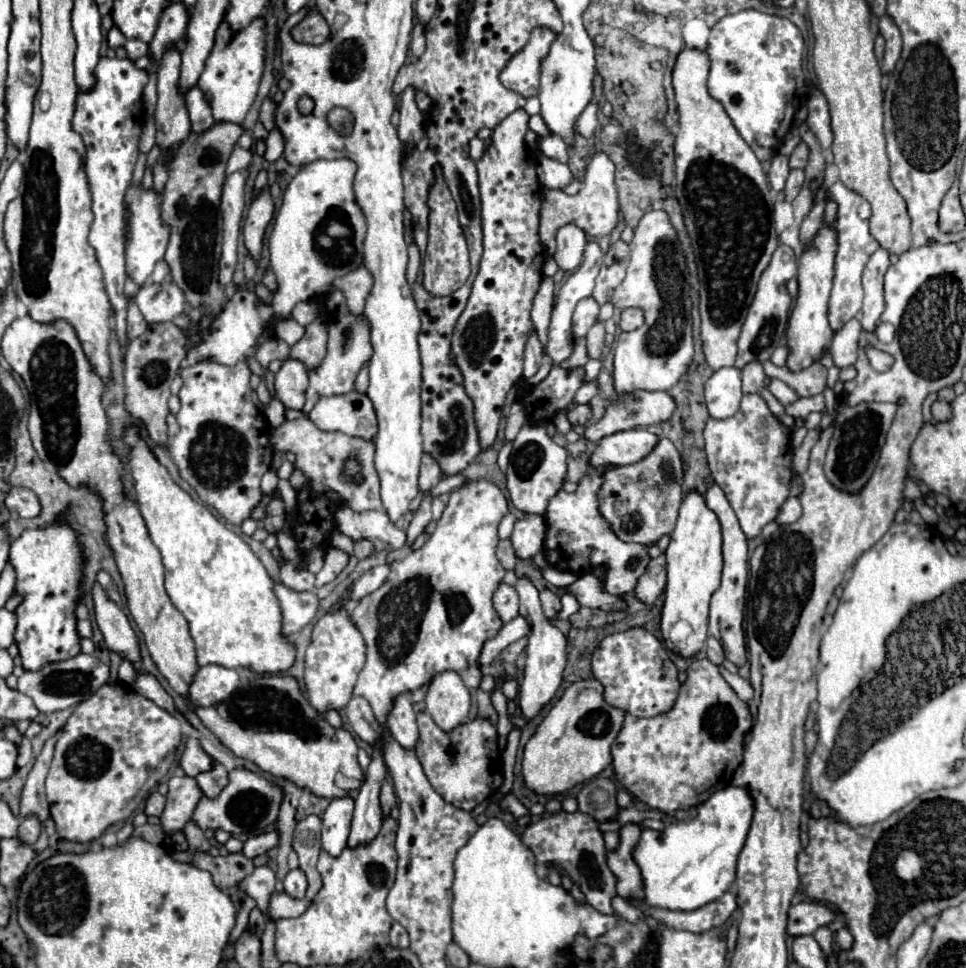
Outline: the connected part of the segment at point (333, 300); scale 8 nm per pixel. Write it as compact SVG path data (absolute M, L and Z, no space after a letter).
M332 292L328 294L322 310L328 310L332 314L334 320L330 320L328 324L328 350L324 360L320 362L318 368L308 370L310 376L310 388L306 390L306 404L302 408L304 414L308 414L316 400L320 396L336 396L336 394L346 394L354 390L354 382L356 376L360 372L360 368L370 360L372 356L372 344L370 344L370 324L366 320L366 316L356 316L352 312L348 312L346 308L346 298L342 292Z

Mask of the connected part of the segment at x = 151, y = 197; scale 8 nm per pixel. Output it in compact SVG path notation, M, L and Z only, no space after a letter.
M142 186L128 188L126 194L126 208L130 208L130 240L126 242L126 270L128 276L136 284L146 284L156 262L164 258L164 248L168 244L168 228L160 224L160 194L154 190L144 190Z

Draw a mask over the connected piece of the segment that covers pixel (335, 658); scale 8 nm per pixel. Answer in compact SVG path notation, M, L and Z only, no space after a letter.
M336 602L316 624L312 630L312 642L306 650L306 670L304 670L304 684L310 704L316 712L324 714L328 710L342 710L348 700L352 698L352 690L366 660L366 644L350 620L350 614Z

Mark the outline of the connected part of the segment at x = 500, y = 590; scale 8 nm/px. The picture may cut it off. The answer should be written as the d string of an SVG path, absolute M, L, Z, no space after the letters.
M500 584L492 596L494 608L500 614L502 622L510 622L512 618L518 616L518 600L516 600L516 590L508 584Z

